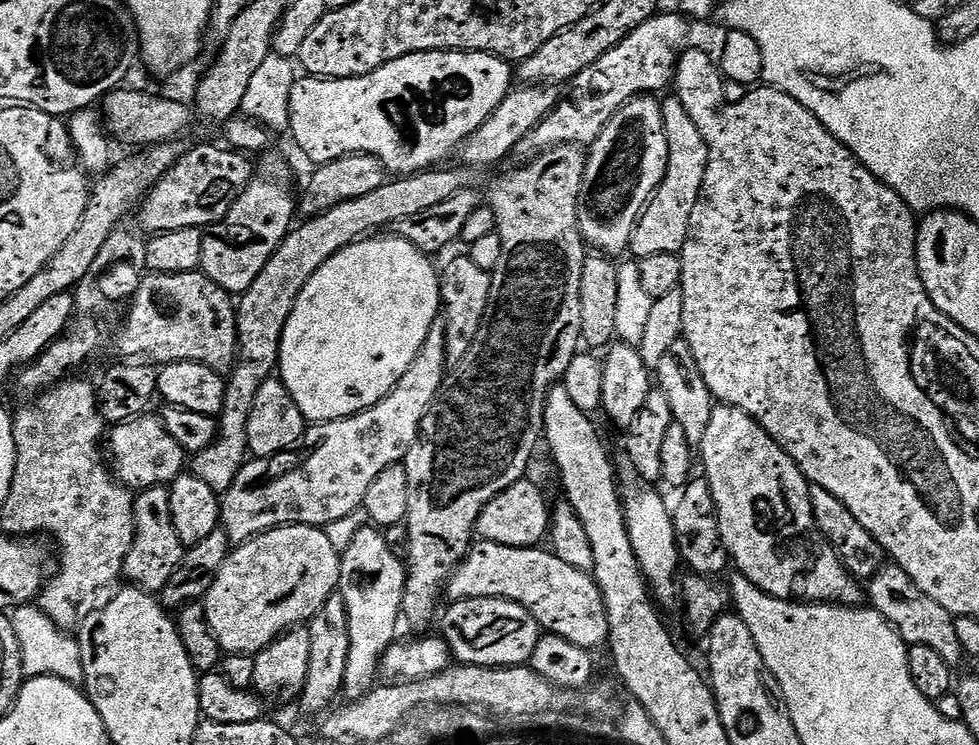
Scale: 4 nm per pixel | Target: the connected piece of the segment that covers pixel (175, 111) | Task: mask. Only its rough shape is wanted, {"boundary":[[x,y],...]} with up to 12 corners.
{"boundary":[[129,86],[102,101],[113,141],[151,146],[183,137],[194,112]]}

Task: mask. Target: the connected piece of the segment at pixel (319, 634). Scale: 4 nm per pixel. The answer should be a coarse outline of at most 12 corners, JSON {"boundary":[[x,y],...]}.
{"boundary":[[334,594],[308,621],[310,664],[298,705],[308,716],[341,695],[350,652]]}

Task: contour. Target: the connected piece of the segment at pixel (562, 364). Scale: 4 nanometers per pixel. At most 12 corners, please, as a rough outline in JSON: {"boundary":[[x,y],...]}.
{"boundary":[[586,156],[492,184],[504,259],[406,472],[400,607],[436,612],[581,351]]}

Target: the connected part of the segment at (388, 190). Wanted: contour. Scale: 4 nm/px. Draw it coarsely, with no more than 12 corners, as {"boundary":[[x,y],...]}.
{"boundary":[[467,167],[389,179],[297,223],[236,304],[236,362],[191,475],[223,494],[306,282],[340,249],[442,206]]}

